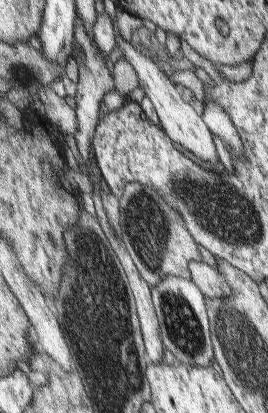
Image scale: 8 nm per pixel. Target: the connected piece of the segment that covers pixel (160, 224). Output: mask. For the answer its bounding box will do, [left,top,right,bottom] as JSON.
[120,183,200,282]

